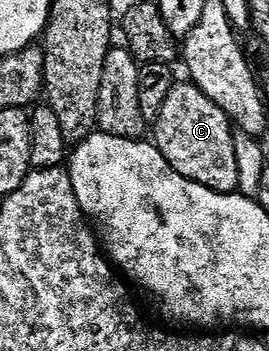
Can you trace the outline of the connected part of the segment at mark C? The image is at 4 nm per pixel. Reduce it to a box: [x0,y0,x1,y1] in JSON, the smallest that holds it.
[153,82,239,192]

